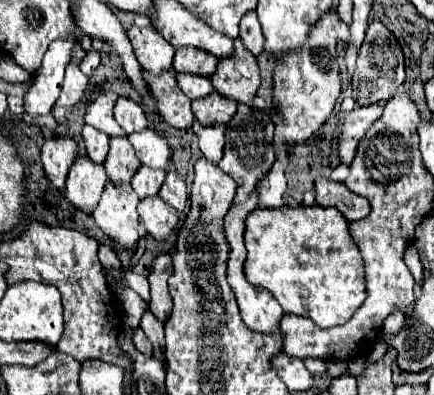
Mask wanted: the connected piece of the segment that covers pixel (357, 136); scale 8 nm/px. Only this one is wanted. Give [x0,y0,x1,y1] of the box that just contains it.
[338,103,384,165]

